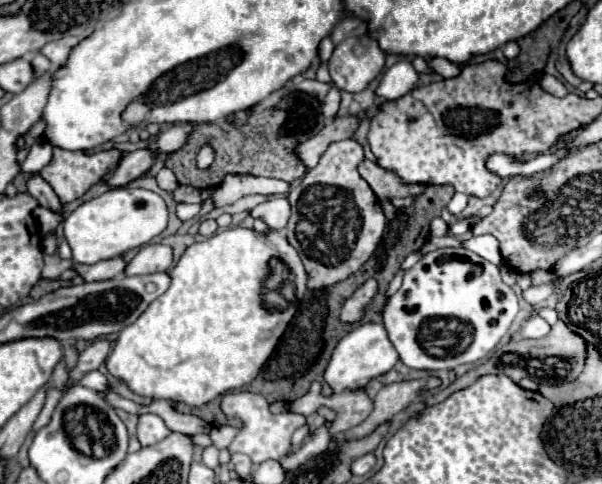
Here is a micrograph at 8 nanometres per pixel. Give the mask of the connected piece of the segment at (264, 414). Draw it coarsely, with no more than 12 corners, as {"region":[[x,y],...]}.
{"region":[[251,392],[225,394],[221,408],[243,426],[229,452],[255,464],[283,460],[301,414],[271,414]]}

